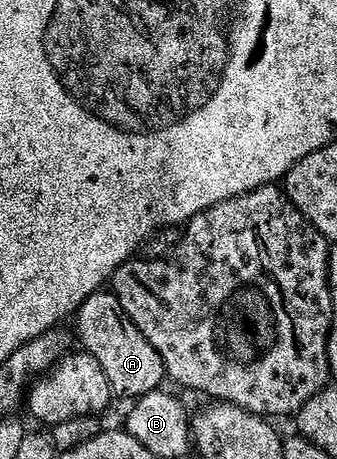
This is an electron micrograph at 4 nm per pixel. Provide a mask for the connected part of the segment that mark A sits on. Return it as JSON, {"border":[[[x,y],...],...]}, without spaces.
{"border":[[[98,293],[92,295],[84,305],[78,309],[77,335],[81,338],[80,346],[88,351],[99,365],[103,365],[103,373],[107,373],[107,381],[114,396],[136,401],[142,395],[158,390],[161,382],[166,382],[167,376],[163,357],[143,337],[141,330],[129,319],[129,314],[123,309],[121,302],[112,293]]]}

